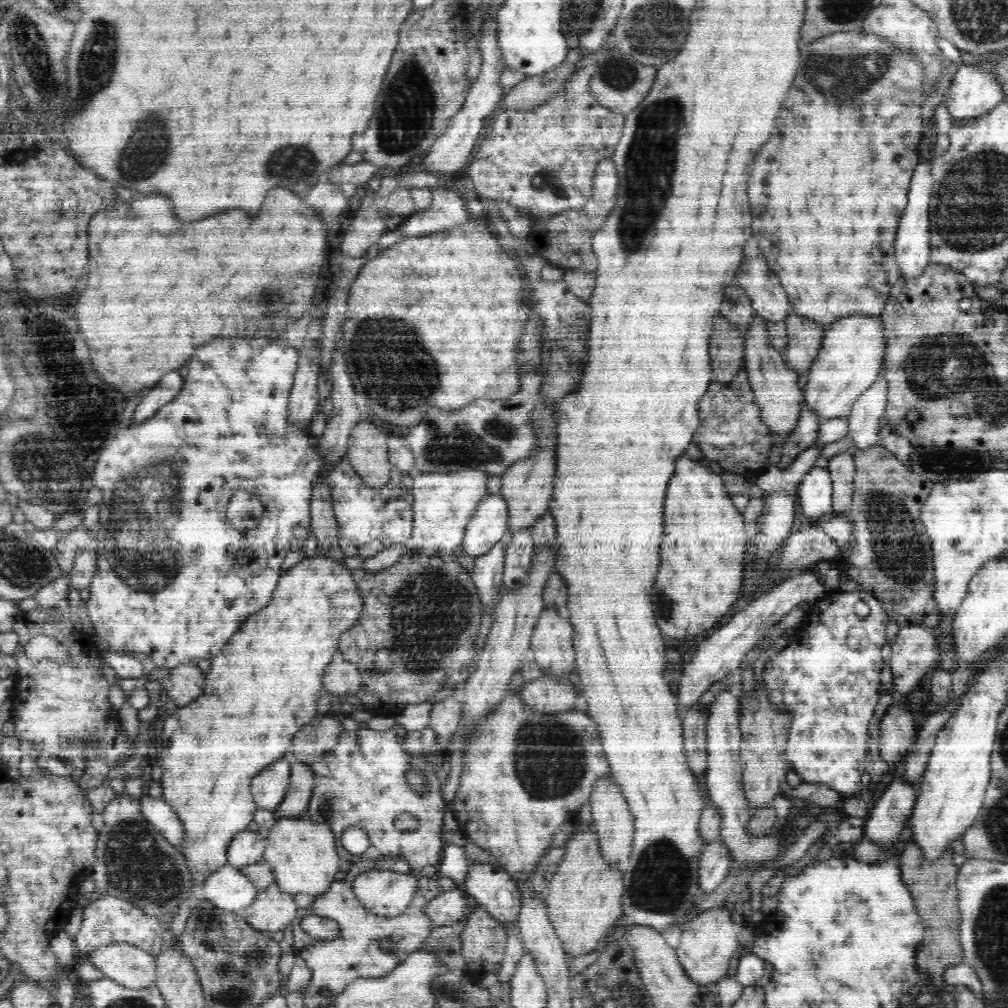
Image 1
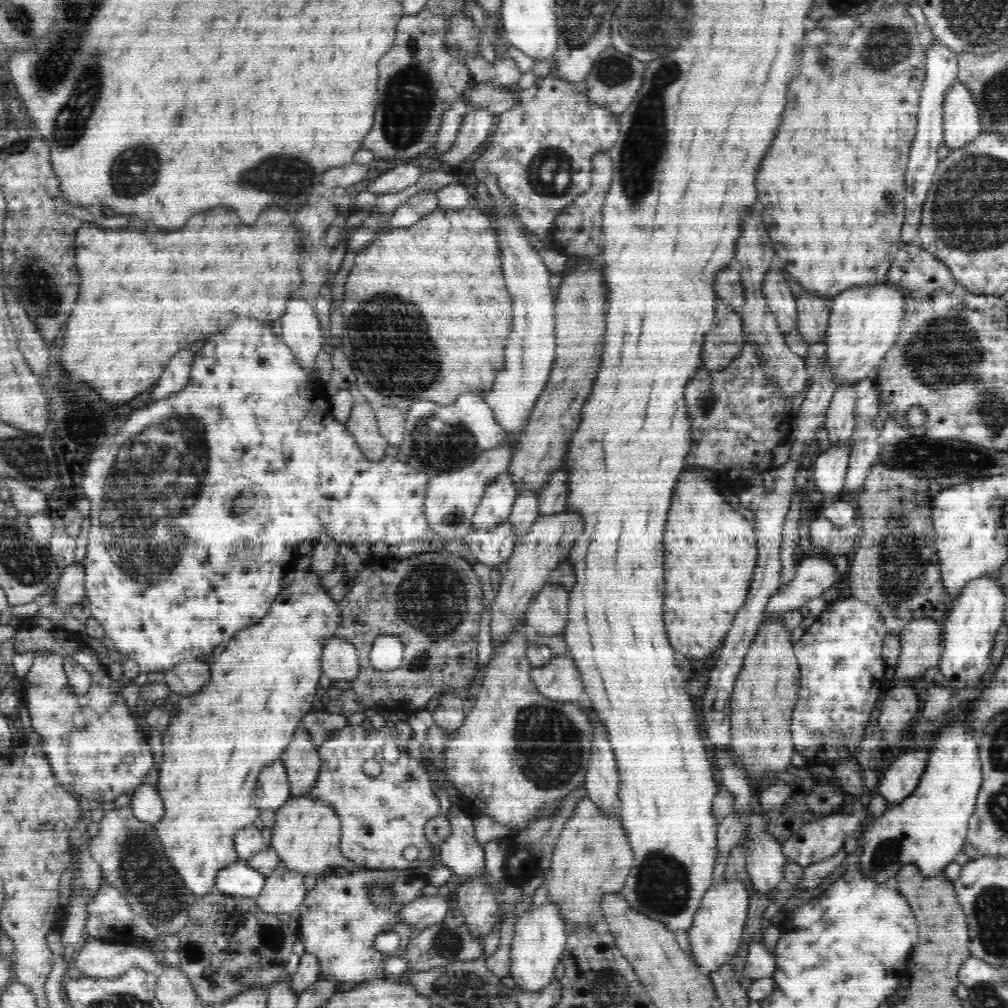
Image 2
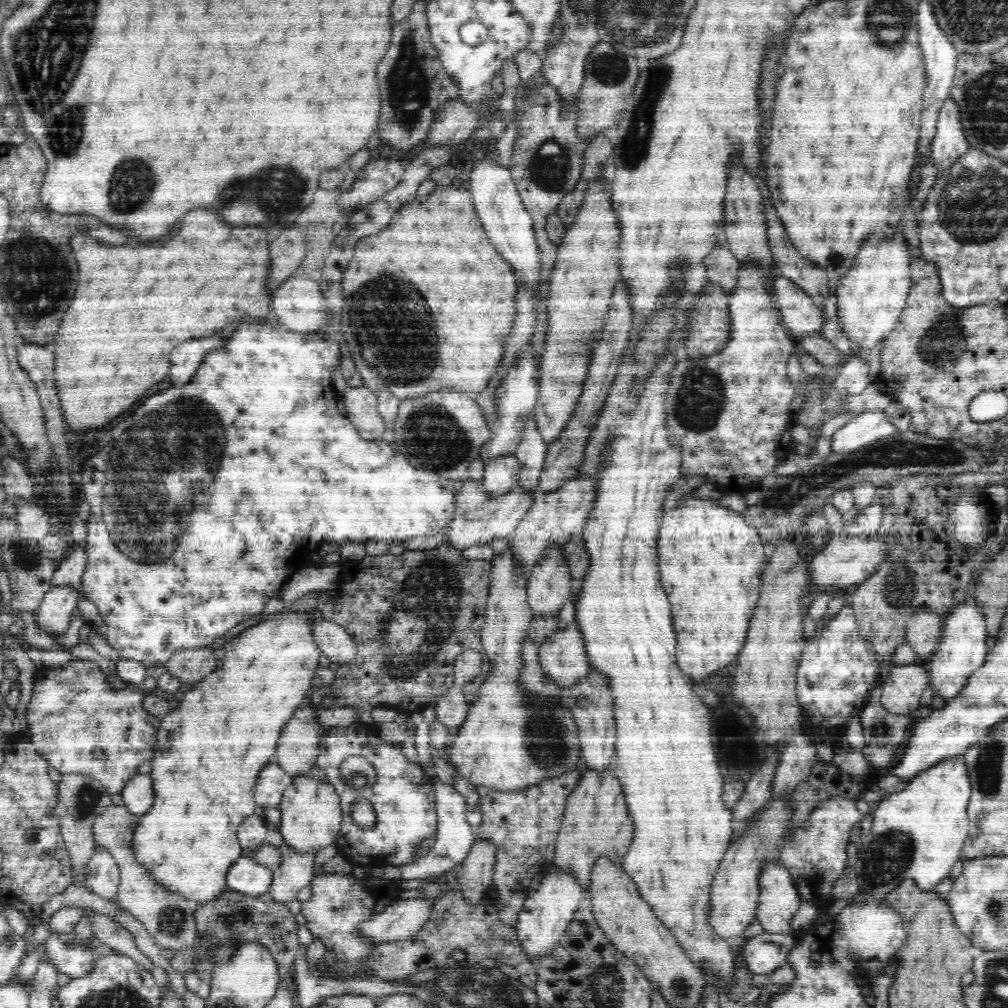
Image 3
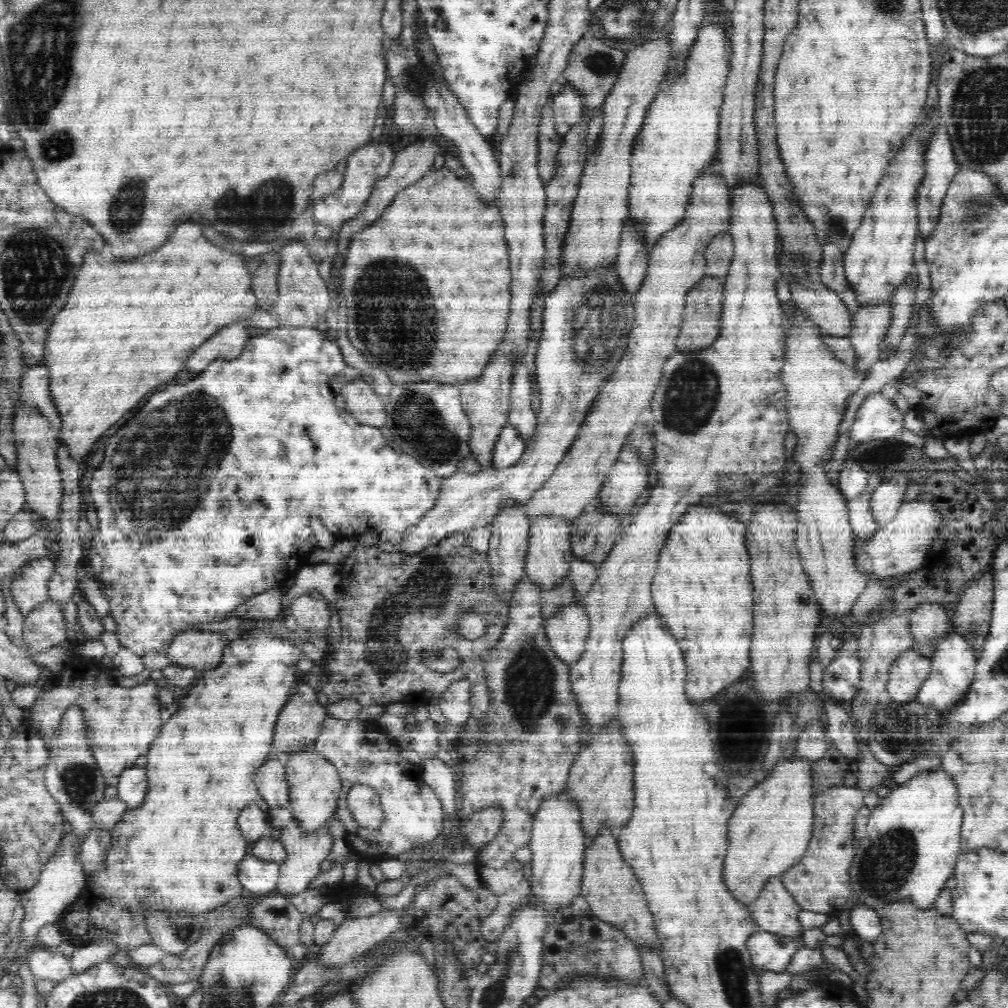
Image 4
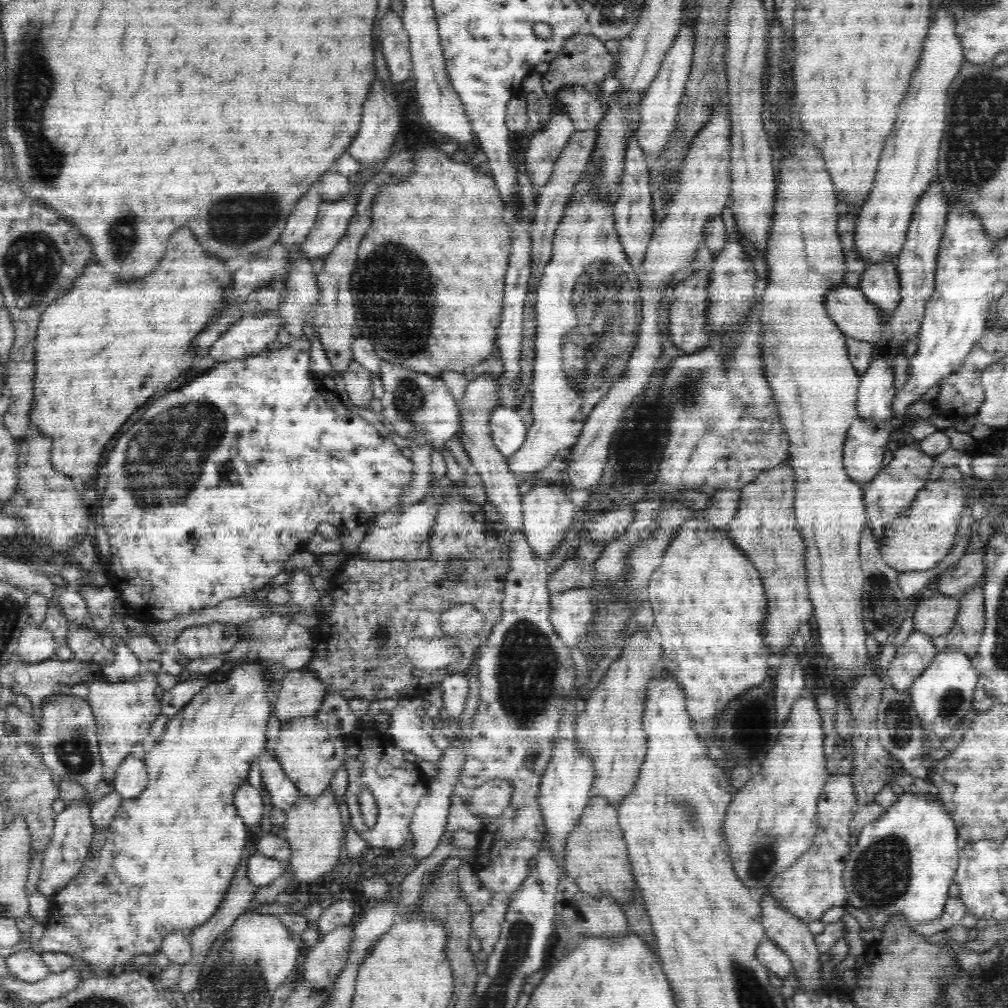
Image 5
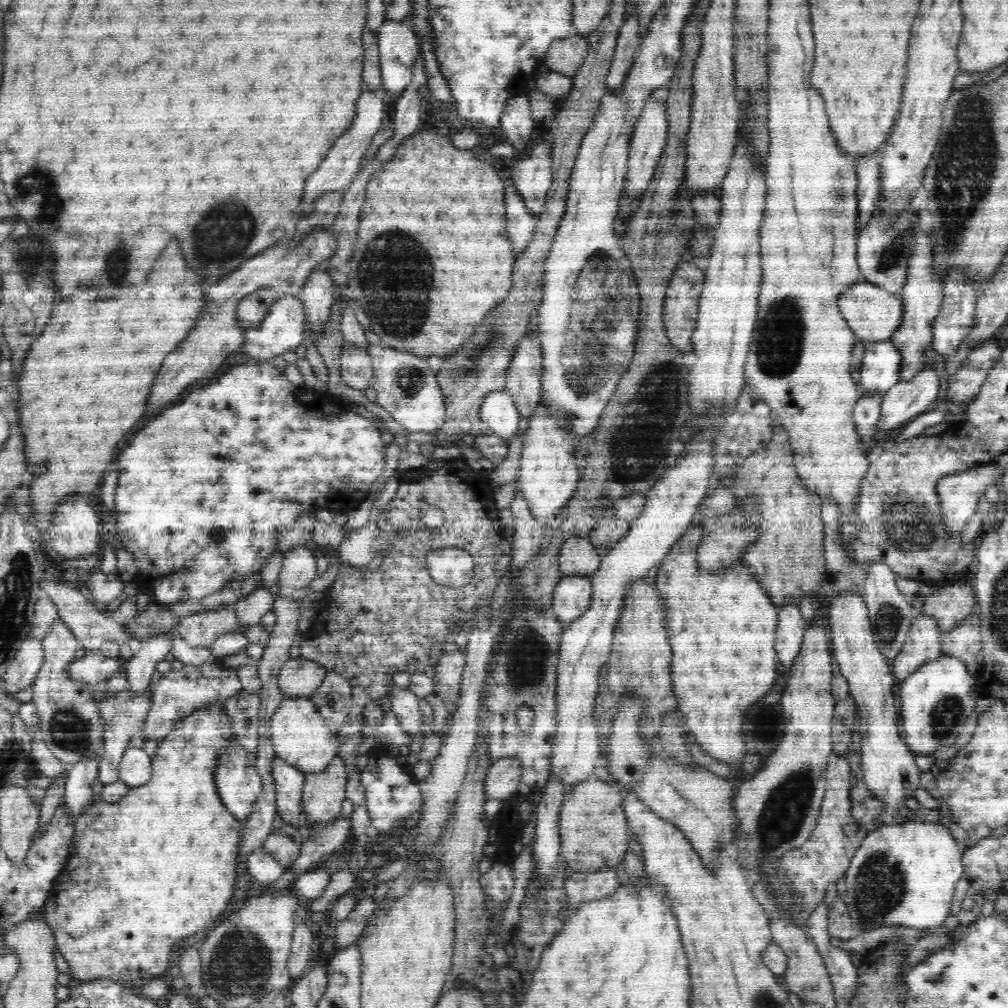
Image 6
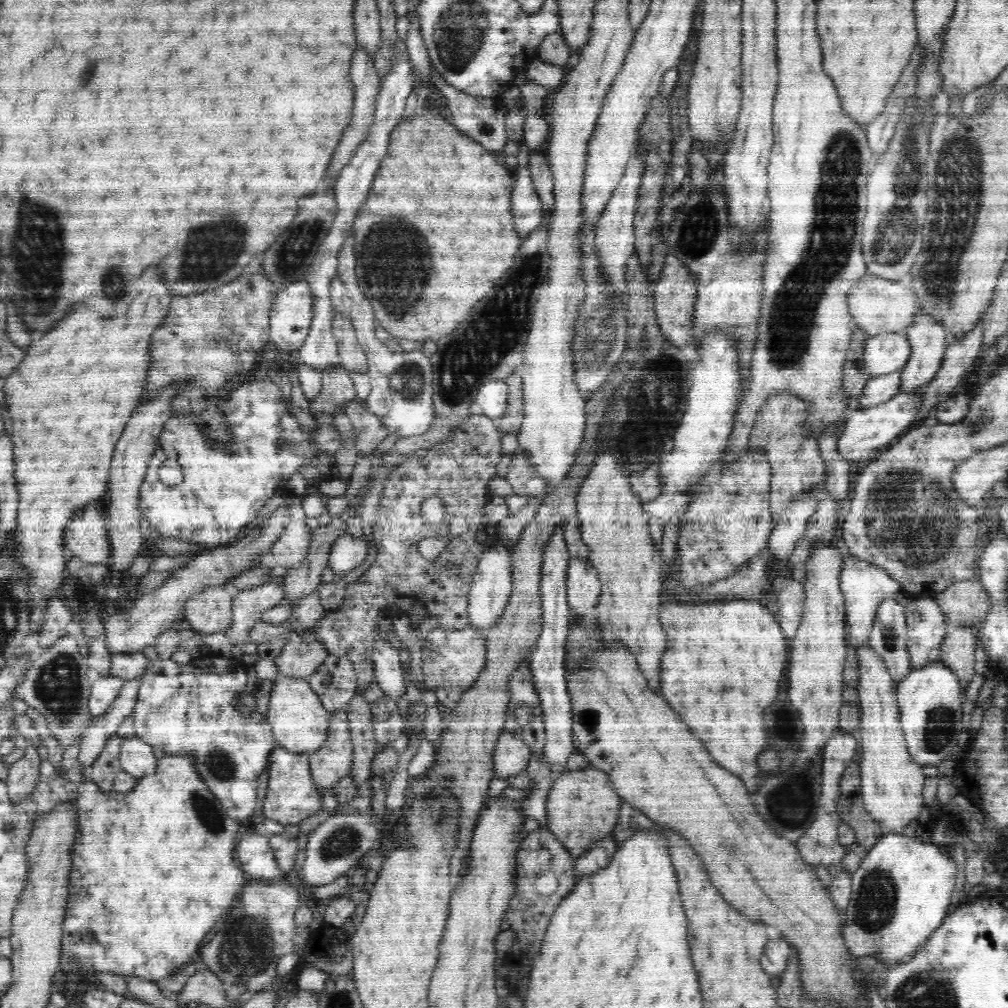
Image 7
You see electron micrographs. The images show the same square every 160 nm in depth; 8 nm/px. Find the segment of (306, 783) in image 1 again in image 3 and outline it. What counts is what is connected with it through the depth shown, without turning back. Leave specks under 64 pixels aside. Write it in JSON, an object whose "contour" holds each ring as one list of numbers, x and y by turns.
{"contour":[[307,702,295,710,288,724,284,725,286,730,278,742,273,759,293,780,300,774,311,773,324,734,316,713,318,708]]}

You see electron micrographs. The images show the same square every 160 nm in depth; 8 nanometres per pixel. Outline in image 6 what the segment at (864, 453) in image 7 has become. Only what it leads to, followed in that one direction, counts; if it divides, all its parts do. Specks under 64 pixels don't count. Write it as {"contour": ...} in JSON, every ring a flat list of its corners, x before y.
{"contour":[[928,360,926,368,909,381,900,381,888,389,881,402,878,422,873,428,892,430,912,420,918,414,926,413,941,395,943,379,934,373,935,361]]}

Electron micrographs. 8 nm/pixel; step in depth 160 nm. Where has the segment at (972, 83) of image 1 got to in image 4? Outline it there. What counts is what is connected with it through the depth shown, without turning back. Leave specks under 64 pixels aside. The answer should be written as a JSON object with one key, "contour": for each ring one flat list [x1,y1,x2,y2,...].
{"contour":[[945,123,941,130,930,138,928,146,925,178,917,190,918,228,924,238,929,238,936,231,937,220,940,218,941,206,948,187,958,168,954,154,951,152,950,138,947,136]]}

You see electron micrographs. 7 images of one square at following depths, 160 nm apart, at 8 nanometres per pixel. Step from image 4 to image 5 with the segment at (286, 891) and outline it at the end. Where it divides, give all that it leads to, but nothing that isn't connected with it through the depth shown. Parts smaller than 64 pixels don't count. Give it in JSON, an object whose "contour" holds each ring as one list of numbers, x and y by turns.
{"contour":[[327,788,316,798,300,797,296,805,287,811,287,822,283,825,284,838,291,846,291,857,286,862,296,888,306,888,321,879,323,874,332,871,342,850,344,825,332,788]]}

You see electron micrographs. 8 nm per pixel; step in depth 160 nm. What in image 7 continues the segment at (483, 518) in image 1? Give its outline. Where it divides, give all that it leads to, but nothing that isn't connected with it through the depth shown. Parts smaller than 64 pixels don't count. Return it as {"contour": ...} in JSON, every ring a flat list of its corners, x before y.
{"contour":[[488,379,476,392,474,405,483,416,499,421,506,413,508,391,505,380]]}

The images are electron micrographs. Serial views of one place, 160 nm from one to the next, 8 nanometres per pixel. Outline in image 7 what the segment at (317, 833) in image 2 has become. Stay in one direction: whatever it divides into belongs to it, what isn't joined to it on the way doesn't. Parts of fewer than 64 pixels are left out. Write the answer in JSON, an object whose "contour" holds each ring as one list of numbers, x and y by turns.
{"contour":[[283,677,271,686,270,706,267,709,269,725,275,742,292,753,312,755,326,740,327,721,330,713,321,703,318,693,304,677]]}

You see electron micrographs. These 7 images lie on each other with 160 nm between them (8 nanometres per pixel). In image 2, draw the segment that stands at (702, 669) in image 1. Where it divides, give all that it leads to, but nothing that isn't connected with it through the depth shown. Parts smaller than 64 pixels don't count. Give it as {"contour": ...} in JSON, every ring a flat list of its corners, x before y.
{"contour":[[803,557,797,560,794,579,781,585,765,604,763,616,768,613,788,612,799,609,836,582,844,582,844,576,828,559]]}

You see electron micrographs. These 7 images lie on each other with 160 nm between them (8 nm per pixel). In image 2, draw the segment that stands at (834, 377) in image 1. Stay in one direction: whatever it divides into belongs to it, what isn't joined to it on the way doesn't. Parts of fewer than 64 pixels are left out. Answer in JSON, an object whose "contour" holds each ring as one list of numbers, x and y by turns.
{"contour":[[889,281,870,286,852,286,835,296,826,331,825,366,833,372,835,383,859,383,874,379,877,367,896,343,906,314,905,292]]}

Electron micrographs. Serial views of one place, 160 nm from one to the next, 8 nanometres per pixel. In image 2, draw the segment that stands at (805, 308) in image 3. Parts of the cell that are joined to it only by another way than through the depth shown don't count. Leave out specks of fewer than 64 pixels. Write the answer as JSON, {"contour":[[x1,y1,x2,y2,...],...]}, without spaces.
{"contour":[[775,268,764,276,762,295,783,333,798,328,797,298,780,269]]}

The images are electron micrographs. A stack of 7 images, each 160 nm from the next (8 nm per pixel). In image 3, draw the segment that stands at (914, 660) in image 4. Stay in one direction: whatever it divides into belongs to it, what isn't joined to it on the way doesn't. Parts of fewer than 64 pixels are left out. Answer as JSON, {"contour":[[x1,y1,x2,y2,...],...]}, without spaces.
{"contour":[[920,662,893,667,880,689,881,705,898,716,916,713,928,683,929,672]]}

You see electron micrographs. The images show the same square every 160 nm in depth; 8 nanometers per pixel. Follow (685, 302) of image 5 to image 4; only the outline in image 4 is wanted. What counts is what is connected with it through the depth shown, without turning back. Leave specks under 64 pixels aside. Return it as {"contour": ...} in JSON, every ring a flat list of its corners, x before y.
{"contour":[[704,276,686,295,686,305,679,322,677,348,681,353,700,352,710,347,718,339,719,325,722,317,724,288,720,280,712,276]]}

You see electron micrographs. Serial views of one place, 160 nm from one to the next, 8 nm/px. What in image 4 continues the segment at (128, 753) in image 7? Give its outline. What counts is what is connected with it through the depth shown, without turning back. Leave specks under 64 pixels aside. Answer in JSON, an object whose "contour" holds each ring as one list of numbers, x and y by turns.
{"contour":[[128,768,122,772,118,785,119,800,122,800,130,809,138,808,146,799,148,780,145,768]]}

